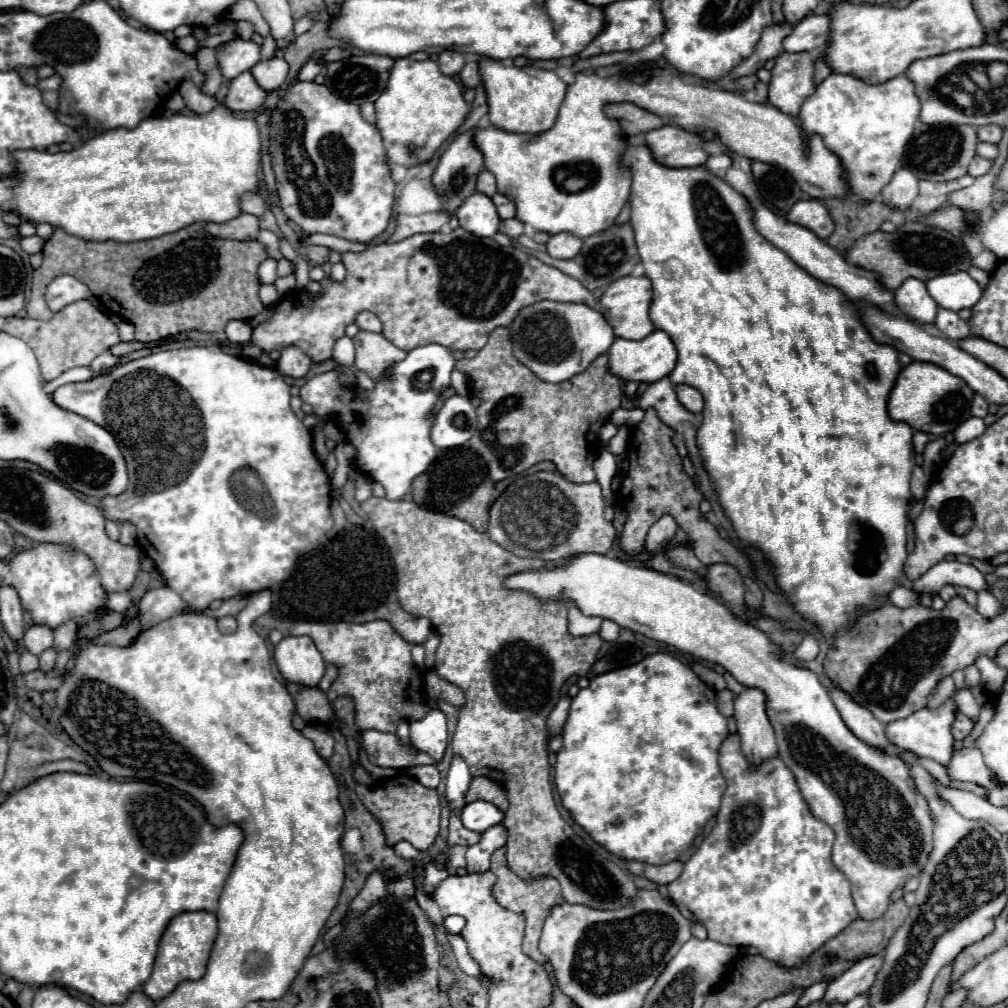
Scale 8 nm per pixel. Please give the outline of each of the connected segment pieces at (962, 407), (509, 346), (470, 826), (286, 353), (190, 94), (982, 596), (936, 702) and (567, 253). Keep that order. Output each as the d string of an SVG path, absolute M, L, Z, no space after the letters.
M911 362L901 368L895 388L891 390L889 416L893 420L907 422L911 428L921 432L947 434L971 418L973 396L975 392L967 386L967 382L945 368L933 366L931 362Z
M497 328L485 348L477 352L475 358L463 358L457 362L457 370L463 372L471 382L471 394L479 396L483 404L477 408L477 430L469 440L469 446L481 454L487 462L489 476L493 482L511 478L525 472L541 460L551 460L559 472L571 482L593 482L595 472L591 468L593 458L597 456L597 432L609 420L609 416L621 406L621 380L609 372L609 356L601 354L585 372L573 376L571 380L551 384L541 382L527 366L521 366L513 358L513 340L507 328Z
M475 800L465 806L461 814L461 822L467 830L483 834L491 826L499 826L505 820L505 812L499 810L495 804L485 802L485 800Z
M289 346L281 352L281 358L277 362L277 370L283 376L291 376L291 378L303 378L311 368L311 358L307 354L303 354L299 348Z
M189 80L181 82L179 94L181 94L181 98L185 100L185 106L187 106L191 112L195 112L195 114L207 114L207 112L215 110L217 104L219 104L215 96L205 94L199 86L195 86L195 84L189 82Z
M979 590L977 592L977 610L985 618L993 618L993 616L1001 614L1005 610L1005 606L997 598L993 598L987 590Z
M951 676L943 678L943 680L937 684L935 692L927 698L927 706L929 706L929 708L937 708L937 706L941 706L947 698L953 696L953 690L955 690L955 684L953 684Z
M561 232L561 234L553 234L547 242L547 252L553 256L553 258L573 258L577 256L577 250L581 250L581 238L573 236L573 234L567 234L567 232Z

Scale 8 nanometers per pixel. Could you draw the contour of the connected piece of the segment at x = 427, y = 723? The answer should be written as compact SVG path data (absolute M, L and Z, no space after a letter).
M429 708L427 714L419 720L411 722L411 732L409 740L411 744L421 750L431 754L435 762L441 762L445 748L447 748L447 716L439 708Z

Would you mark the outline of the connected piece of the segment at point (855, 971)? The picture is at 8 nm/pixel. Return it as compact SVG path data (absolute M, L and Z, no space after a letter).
M873 954L869 958L863 958L861 962L855 962L845 974L841 974L841 978L835 978L829 984L825 992L825 1002L845 1004L857 994L867 992L877 978L877 970L881 970L881 962L883 962L883 954Z

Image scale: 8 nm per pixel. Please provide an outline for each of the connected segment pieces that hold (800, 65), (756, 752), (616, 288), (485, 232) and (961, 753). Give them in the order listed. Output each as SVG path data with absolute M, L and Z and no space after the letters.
M783 52L777 56L775 68L771 70L771 84L769 84L769 104L779 108L781 112L789 116L797 116L803 100L813 94L815 90L815 62L811 60L809 52L797 52L797 54L787 54Z
M745 688L735 696L735 720L741 736L741 750L749 762L759 764L777 754L775 732L765 712L767 698L759 688Z
M647 276L619 278L611 282L601 296L601 312L613 326L615 336L627 340L641 340L655 330L653 322L649 320L649 304L651 304L651 280Z
M473 192L457 210L455 216L459 218L461 228L465 228L467 232L487 238L493 236L499 228L499 214L493 206L493 200L487 194L477 194Z
M977 746L957 750L953 754L947 770L949 770L951 778L965 780L965 782L977 782L977 784L985 786L987 790L1001 786L1001 780L997 778L997 774L993 774L993 770L989 770L989 766L985 766L983 754Z

